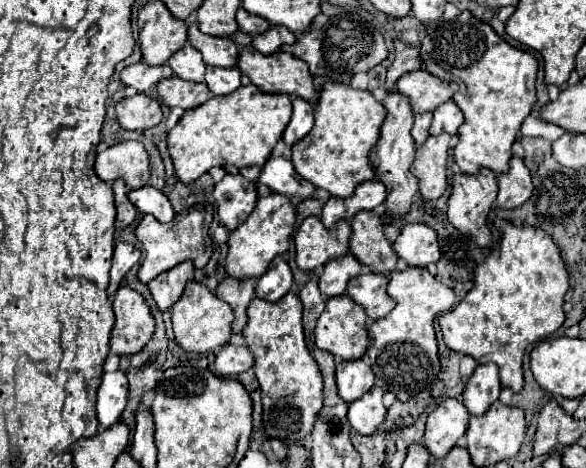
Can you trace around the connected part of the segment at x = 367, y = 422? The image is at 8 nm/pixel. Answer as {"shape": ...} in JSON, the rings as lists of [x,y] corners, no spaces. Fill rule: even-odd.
{"shape":[[[371,387],[365,397],[355,399],[349,403],[347,419],[353,429],[357,429],[361,435],[371,435],[379,429],[379,425],[385,421],[387,409],[383,407],[383,389],[381,387]]]}

